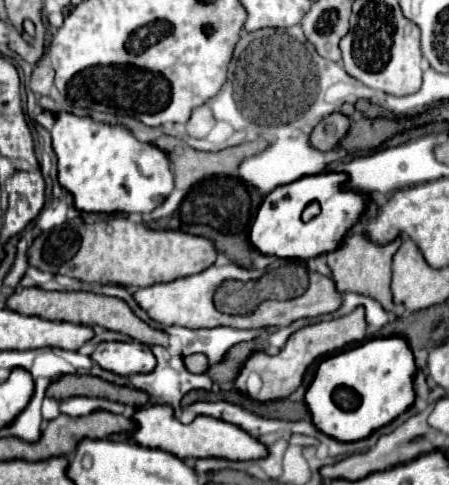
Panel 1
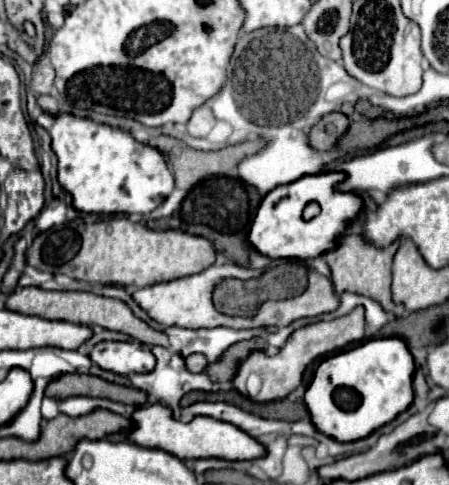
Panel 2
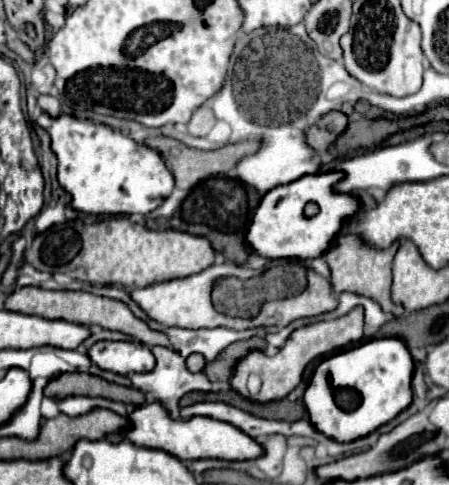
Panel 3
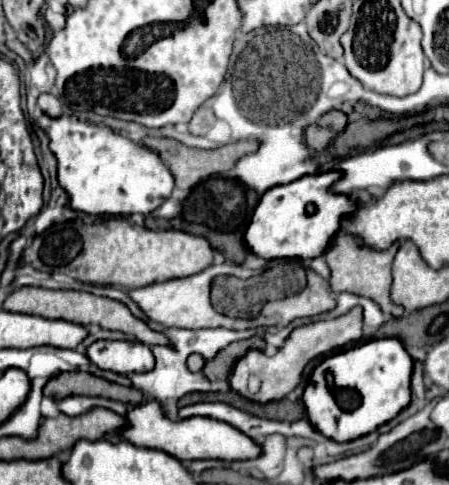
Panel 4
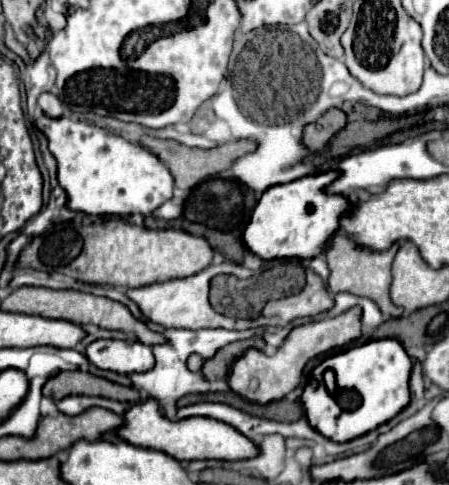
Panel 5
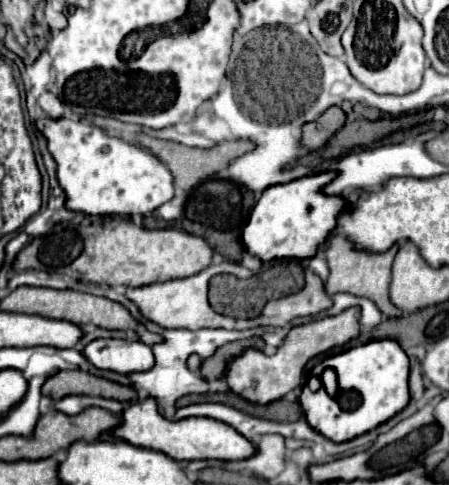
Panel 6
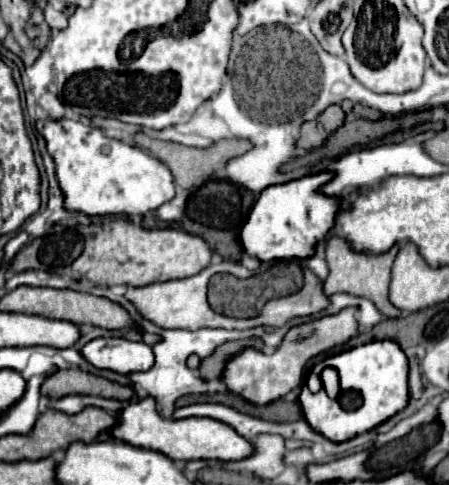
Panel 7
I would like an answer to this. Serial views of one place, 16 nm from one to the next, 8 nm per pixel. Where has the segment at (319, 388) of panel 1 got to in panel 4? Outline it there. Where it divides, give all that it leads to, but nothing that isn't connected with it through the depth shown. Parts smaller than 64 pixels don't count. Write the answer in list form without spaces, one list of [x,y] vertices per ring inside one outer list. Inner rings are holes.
[[[398,338],[368,340],[350,348],[348,352],[326,358],[316,366],[312,384],[304,390],[302,396],[310,424],[336,442],[350,442],[370,434],[378,426],[390,422],[410,404],[412,368],[414,362]],[[326,372],[334,376],[336,388],[340,386],[340,402],[336,402],[336,390],[330,390],[326,384]]]

